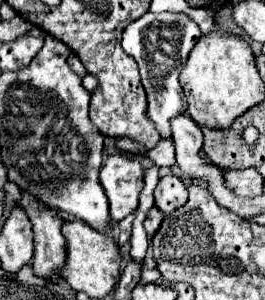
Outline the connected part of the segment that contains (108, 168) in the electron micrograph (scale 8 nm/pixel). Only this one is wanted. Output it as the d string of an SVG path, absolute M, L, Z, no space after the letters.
M127 152L111 154L101 168L99 180L109 198L111 222L119 222L137 210L143 190L143 166L135 156Z

